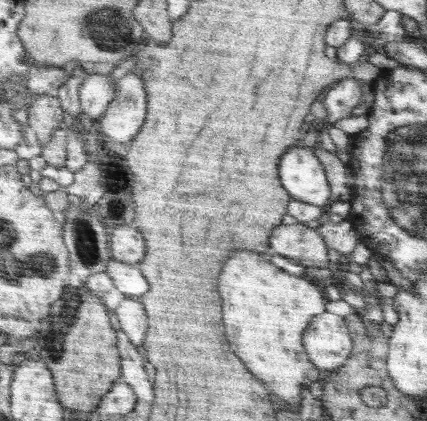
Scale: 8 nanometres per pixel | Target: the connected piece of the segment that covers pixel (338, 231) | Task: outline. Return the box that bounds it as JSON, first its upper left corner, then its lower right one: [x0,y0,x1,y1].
[317,218,361,255]

